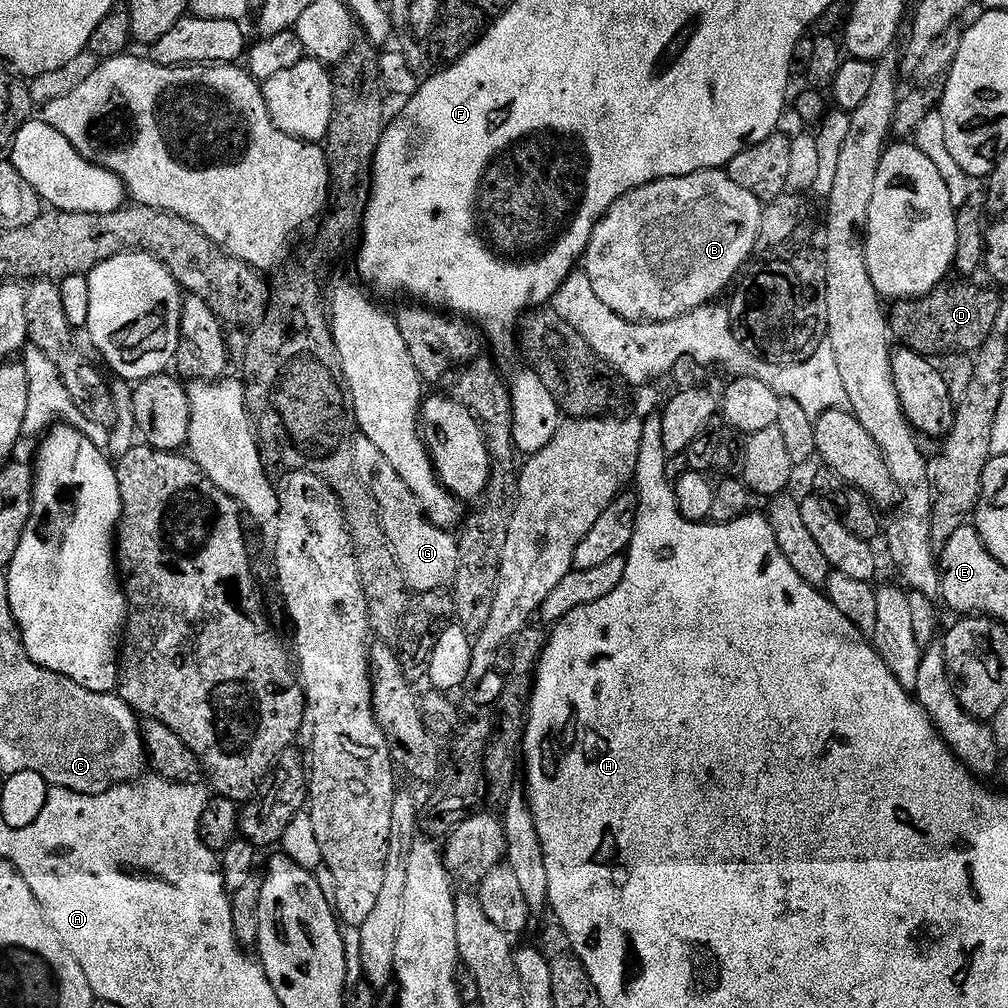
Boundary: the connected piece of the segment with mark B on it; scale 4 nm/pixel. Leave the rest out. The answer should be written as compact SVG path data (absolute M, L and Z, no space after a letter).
M724 170L655 180L618 197L606 210L592 231L582 257L582 271L589 276L598 298L622 319L634 323L673 320L713 303L716 295L741 275L740 267L756 252L763 213L761 200L750 190L742 190Z

